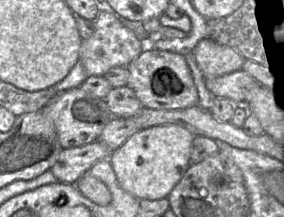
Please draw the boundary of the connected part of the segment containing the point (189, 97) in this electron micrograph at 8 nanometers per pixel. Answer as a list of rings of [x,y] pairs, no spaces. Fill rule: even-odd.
[[[146,49],[127,65],[129,80],[127,87],[131,88],[144,107],[161,110],[185,109],[197,105],[198,92],[191,71],[181,54]]]

